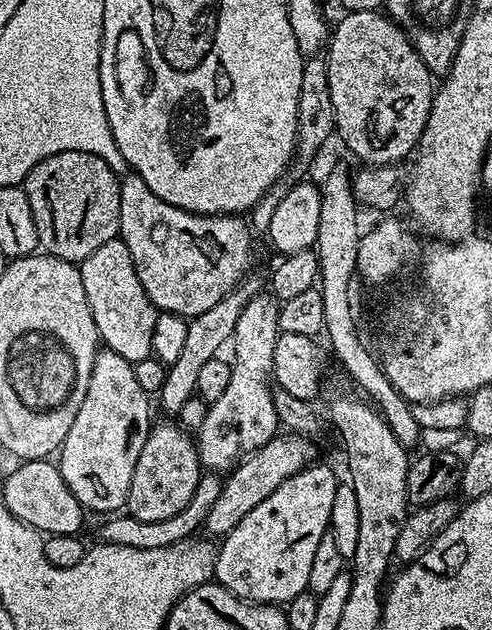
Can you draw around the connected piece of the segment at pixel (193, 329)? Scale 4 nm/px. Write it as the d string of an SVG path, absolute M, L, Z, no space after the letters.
M254 274L247 275L231 294L224 297L210 308L209 312L200 313L199 316L189 319L186 330L185 346L178 360L172 366L167 367L164 375L164 383L158 393L160 406L168 414L176 414L188 400L197 393L198 372L209 359L214 358L220 348L231 341L234 328L237 326L238 317L243 308L249 303L254 295L261 293L262 286Z

